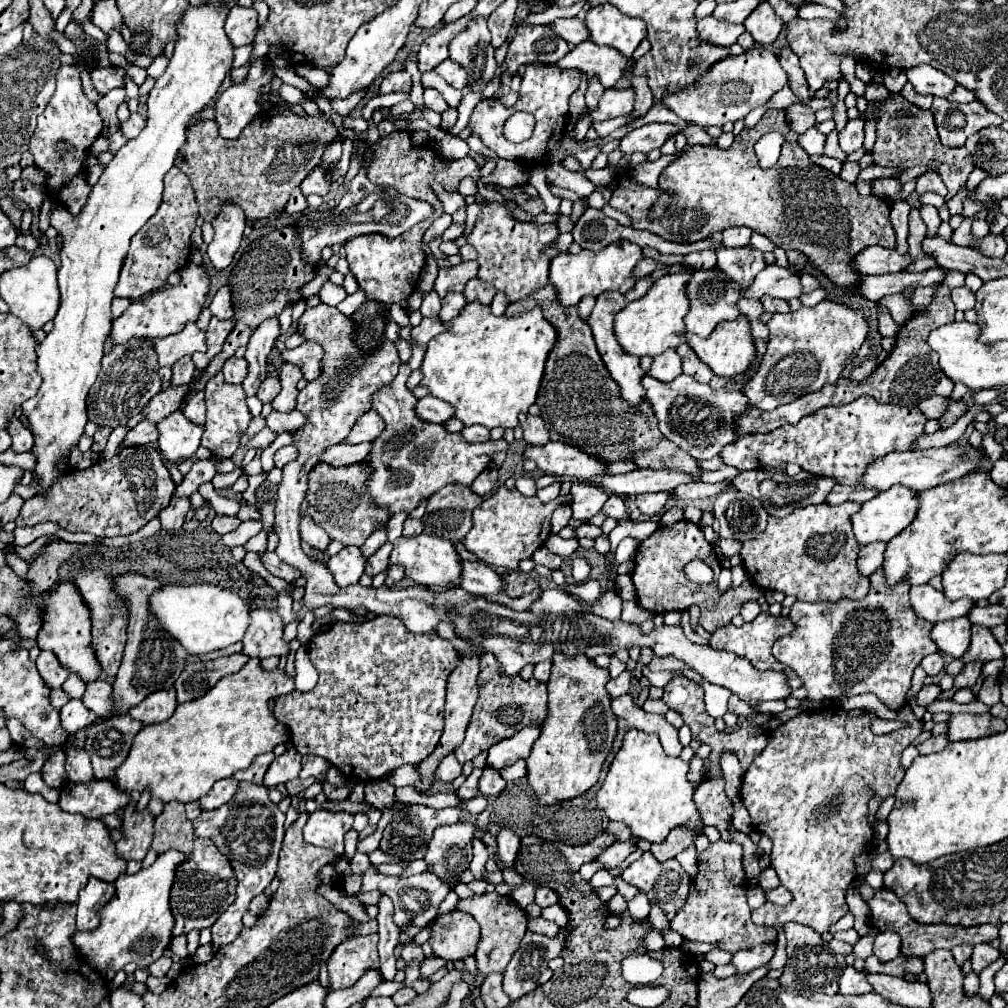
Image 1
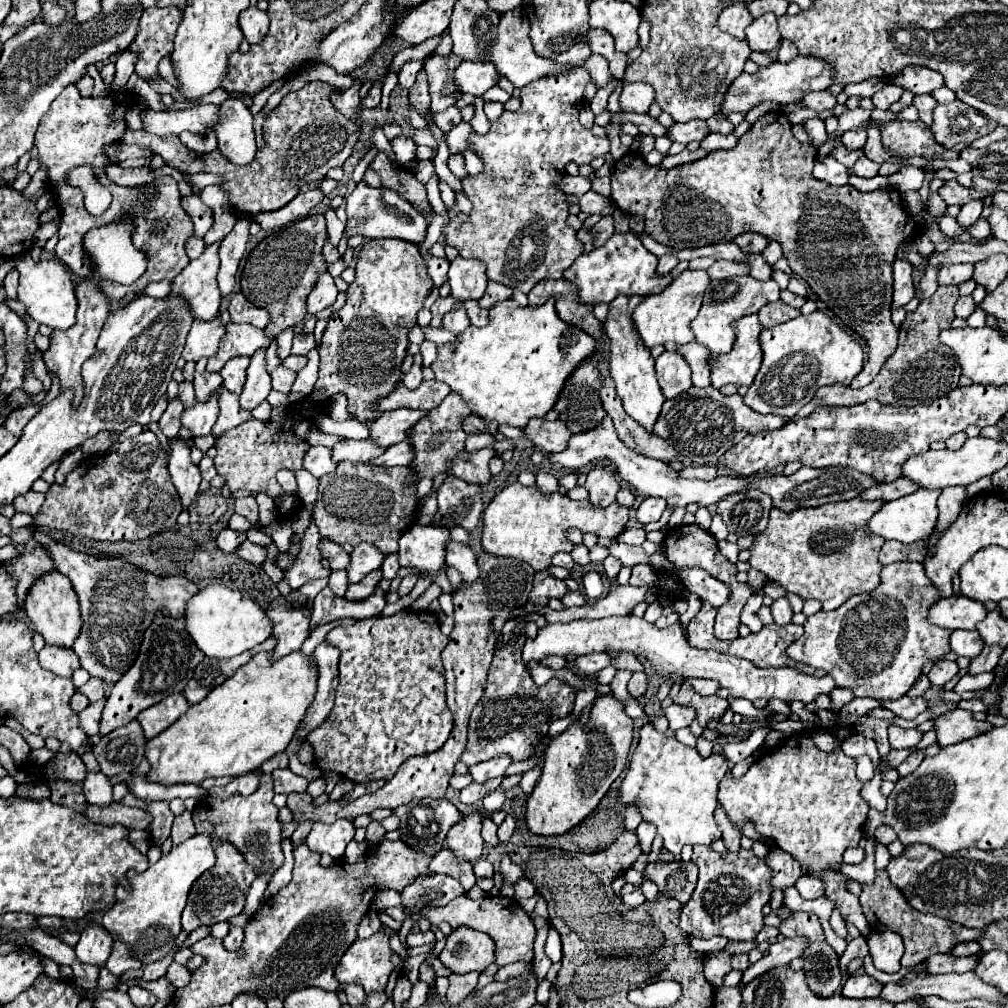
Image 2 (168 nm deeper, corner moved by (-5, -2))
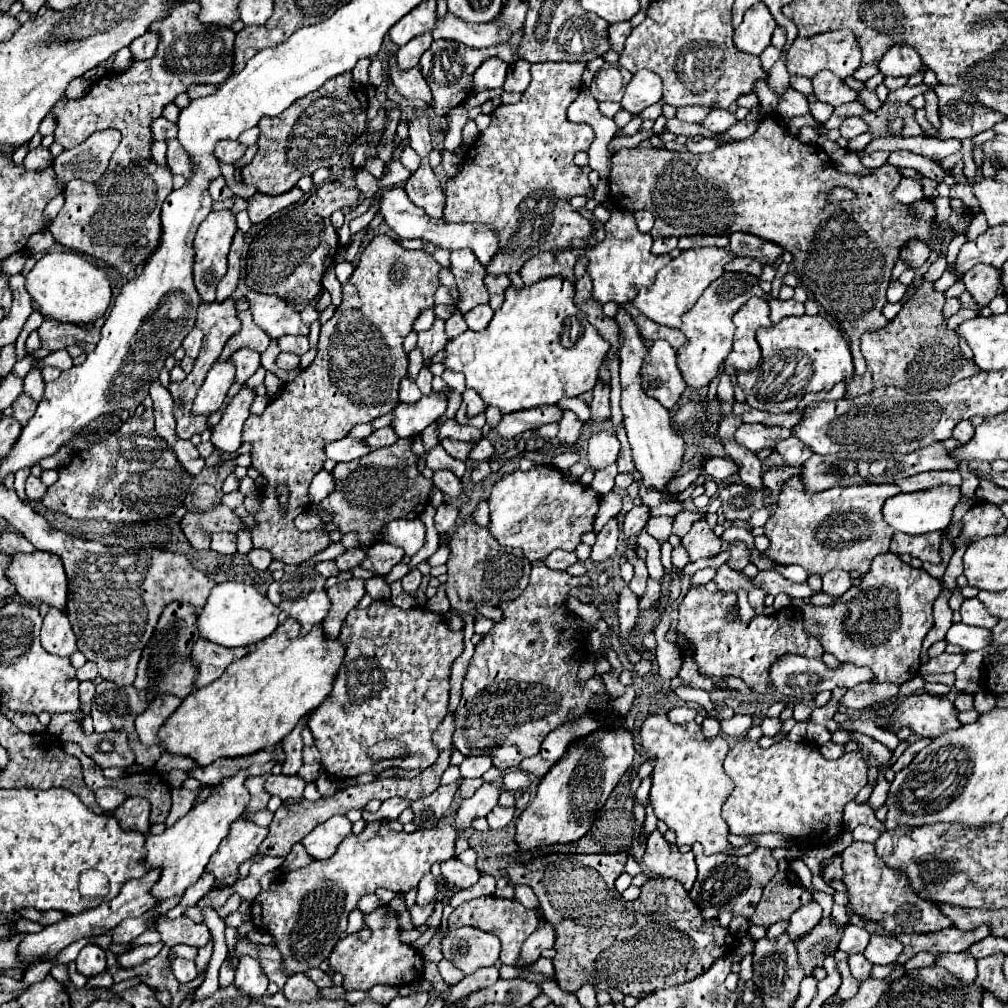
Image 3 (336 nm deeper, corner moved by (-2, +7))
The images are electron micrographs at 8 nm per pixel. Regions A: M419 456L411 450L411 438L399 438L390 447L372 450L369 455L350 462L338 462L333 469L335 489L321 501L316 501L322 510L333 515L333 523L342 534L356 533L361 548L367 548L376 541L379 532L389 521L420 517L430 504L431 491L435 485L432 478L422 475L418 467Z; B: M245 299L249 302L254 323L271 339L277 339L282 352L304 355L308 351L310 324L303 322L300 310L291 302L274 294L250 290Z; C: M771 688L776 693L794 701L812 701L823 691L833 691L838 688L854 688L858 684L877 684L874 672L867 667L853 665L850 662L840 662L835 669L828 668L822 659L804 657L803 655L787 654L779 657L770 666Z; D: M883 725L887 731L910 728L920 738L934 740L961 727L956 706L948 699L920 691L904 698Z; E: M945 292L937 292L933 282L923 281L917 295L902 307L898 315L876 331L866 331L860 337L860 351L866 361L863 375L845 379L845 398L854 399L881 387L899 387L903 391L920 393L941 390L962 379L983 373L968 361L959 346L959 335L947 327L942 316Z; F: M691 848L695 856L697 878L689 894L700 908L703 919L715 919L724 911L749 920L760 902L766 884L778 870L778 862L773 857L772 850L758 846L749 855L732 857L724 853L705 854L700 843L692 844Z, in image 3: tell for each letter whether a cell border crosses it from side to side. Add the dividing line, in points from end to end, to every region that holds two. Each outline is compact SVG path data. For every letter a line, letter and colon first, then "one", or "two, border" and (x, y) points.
A: one
B: two, border (307, 336), (284, 334), (277, 339)
C: one
D: one
E: one
F: one

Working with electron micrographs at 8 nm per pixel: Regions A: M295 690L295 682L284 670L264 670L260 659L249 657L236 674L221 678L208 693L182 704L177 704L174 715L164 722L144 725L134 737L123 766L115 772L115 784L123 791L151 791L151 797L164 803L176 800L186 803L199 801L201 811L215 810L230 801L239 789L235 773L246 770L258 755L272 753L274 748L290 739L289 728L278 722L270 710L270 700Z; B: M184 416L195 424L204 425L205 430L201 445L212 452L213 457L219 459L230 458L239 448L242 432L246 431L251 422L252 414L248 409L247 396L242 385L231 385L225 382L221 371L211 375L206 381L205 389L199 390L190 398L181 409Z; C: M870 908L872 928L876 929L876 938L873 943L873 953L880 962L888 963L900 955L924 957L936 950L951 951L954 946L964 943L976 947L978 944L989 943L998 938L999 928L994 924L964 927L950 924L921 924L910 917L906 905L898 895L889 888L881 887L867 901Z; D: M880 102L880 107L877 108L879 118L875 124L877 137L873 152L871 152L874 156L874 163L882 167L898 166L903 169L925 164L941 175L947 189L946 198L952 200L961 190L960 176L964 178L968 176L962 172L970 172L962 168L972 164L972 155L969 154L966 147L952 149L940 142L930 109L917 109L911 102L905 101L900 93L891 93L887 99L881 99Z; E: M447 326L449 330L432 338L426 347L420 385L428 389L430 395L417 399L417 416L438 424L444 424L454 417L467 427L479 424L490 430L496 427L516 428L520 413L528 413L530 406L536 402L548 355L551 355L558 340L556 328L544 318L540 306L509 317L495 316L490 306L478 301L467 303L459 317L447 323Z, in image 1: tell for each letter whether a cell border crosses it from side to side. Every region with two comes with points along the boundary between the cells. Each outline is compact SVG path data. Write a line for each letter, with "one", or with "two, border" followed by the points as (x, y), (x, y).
A: two, border (234, 777), (219, 779), (199, 800)
B: two, border (204, 390), (205, 407), (204, 424)
C: two, border (876, 931), (895, 931), (900, 938), (899, 951), (901, 954)
D: one
E: two, border (430, 395), (435, 395), (439, 399), (448, 401), (454, 407), (454, 416)

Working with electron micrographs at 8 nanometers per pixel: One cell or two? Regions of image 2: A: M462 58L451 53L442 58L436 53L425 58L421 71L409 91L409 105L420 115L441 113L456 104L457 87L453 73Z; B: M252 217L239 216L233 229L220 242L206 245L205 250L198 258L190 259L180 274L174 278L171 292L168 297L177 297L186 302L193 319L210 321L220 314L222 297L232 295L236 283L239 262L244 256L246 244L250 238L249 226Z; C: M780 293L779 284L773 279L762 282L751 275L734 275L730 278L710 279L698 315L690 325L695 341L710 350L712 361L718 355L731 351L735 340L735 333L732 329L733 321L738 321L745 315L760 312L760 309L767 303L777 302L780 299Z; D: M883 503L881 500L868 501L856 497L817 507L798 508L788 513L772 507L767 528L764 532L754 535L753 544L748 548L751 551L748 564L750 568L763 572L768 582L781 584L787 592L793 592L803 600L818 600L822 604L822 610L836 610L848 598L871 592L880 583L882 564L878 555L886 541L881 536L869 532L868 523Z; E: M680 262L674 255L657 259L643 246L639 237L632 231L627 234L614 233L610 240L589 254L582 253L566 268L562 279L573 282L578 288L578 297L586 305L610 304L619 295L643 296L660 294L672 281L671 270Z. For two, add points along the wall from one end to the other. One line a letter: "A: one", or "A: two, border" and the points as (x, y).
A: two, border (424, 66), (429, 81), (430, 112)
B: two, border (220, 243), (217, 249), (219, 267), (215, 279), (222, 296)
C: one
D: one
E: two, border (658, 259), (655, 272), (659, 276), (669, 275)

